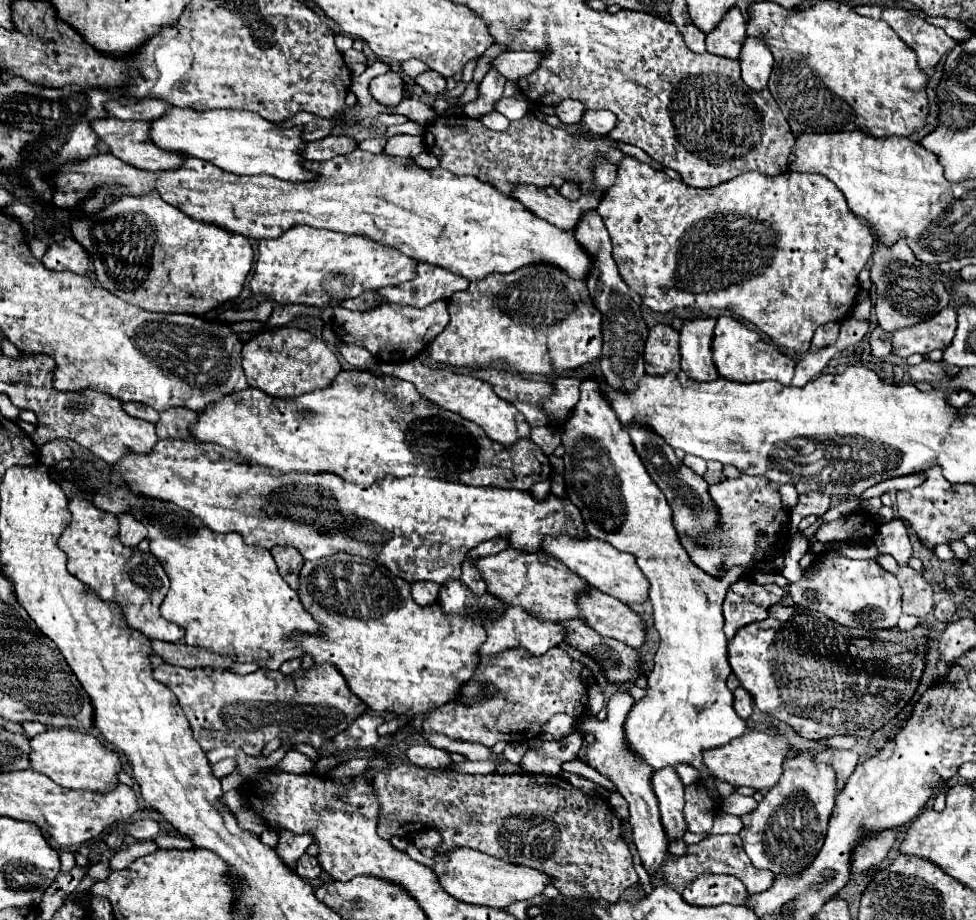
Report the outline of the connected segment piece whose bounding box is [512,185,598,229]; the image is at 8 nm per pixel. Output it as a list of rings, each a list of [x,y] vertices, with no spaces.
[[[520,185],[512,191],[512,197],[540,219],[560,229],[574,229],[584,211],[598,207],[598,199],[592,195],[582,195],[578,201],[568,201],[560,193],[556,193],[552,185],[550,187]]]

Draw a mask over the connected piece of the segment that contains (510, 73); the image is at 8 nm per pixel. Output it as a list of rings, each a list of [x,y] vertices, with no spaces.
[[[506,51],[492,65],[498,67],[498,71],[504,73],[508,81],[520,81],[524,79],[524,75],[530,75],[540,65],[540,57],[542,55],[534,55],[534,51]]]

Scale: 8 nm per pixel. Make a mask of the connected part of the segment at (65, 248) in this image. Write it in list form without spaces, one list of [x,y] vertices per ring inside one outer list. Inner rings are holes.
[[[66,237],[62,243],[52,243],[44,253],[42,263],[52,271],[74,271],[84,277],[90,275],[90,257],[72,237]]]

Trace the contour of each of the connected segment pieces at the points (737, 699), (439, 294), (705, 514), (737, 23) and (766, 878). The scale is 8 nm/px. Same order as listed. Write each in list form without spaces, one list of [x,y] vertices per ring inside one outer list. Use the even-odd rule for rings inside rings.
[[[744,687],[734,689],[734,711],[742,719],[748,719],[752,715],[752,697]]]
[[[420,263],[418,275],[412,281],[390,285],[378,291],[380,297],[386,297],[390,303],[424,307],[440,299],[450,299],[456,291],[464,291],[470,285],[468,279],[454,275],[452,271],[444,271],[442,267]]]
[[[630,427],[632,445],[642,459],[648,475],[652,481],[660,487],[660,491],[666,495],[668,505],[674,511],[674,525],[676,531],[688,531],[688,535],[696,535],[696,531],[704,531],[704,527],[712,527],[716,523],[716,507],[712,507],[712,499],[708,495],[708,483],[704,477],[696,475],[692,469],[688,469],[658,435],[652,435],[646,427]]]
[[[732,7],[724,19],[706,35],[706,51],[720,57],[738,59],[740,43],[746,35],[746,19],[738,7]]]
[[[710,835],[708,839],[700,841],[698,845],[688,845],[688,855],[684,857],[674,857],[674,855],[668,855],[664,867],[660,867],[666,881],[670,885],[686,885],[686,883],[692,883],[698,875],[704,875],[704,873],[714,873],[714,875],[734,875],[738,877],[748,895],[756,895],[756,893],[764,893],[770,889],[772,885],[772,873],[768,871],[760,871],[756,869],[750,859],[746,857],[744,849],[742,849],[742,843],[740,843],[740,835]]]

